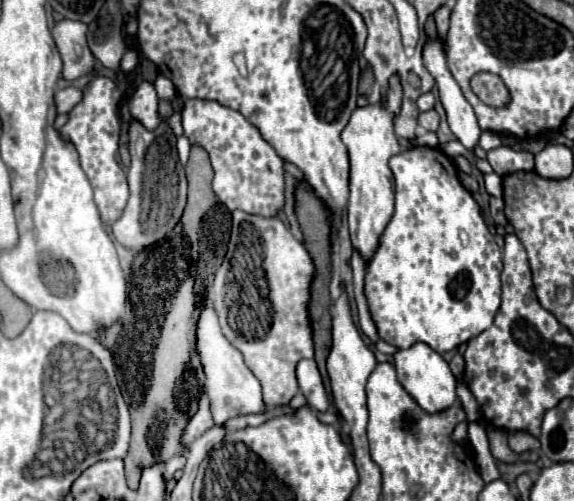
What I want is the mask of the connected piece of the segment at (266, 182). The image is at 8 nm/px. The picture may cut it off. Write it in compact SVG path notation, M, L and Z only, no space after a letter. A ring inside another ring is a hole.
M189 99L183 107L183 129L191 143L201 145L209 157L215 171L213 177L213 191L221 199L227 209L241 209L251 215L273 217L279 209L283 209L283 159L275 153L275 149L261 137L257 127L253 127L239 111L219 105L217 101L203 101L203 99Z

